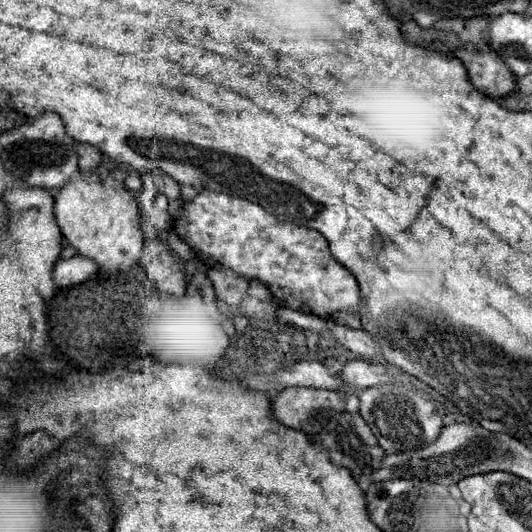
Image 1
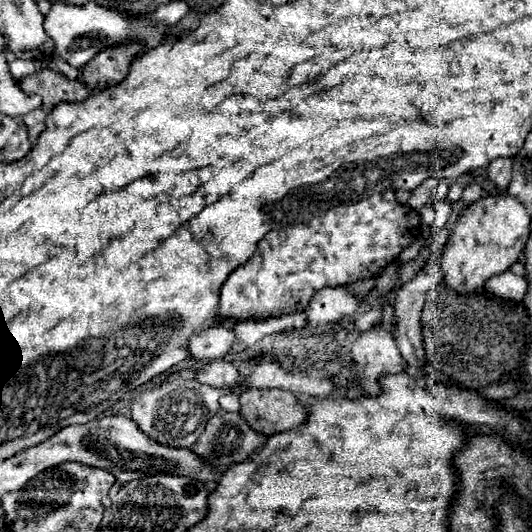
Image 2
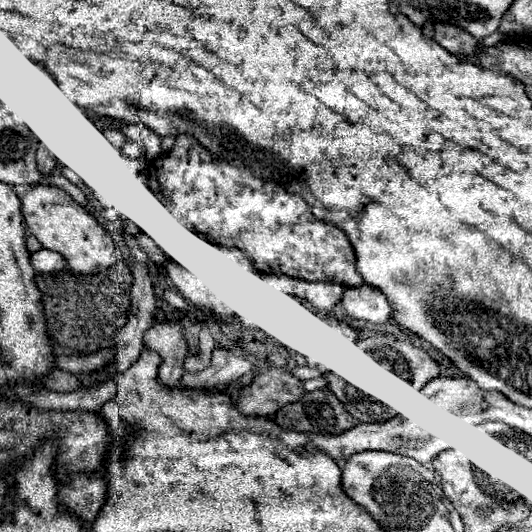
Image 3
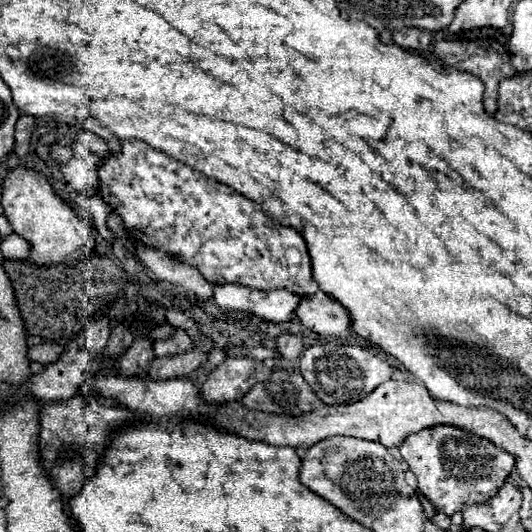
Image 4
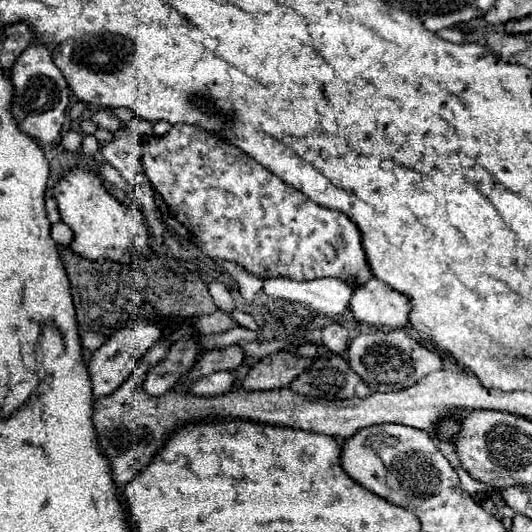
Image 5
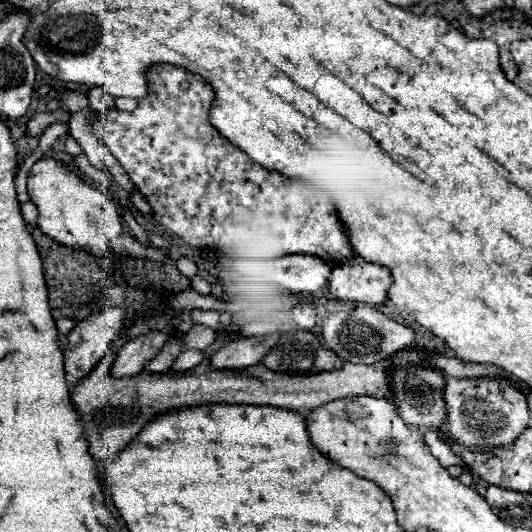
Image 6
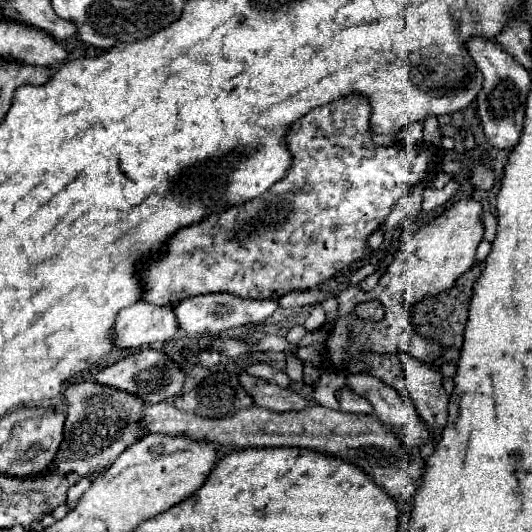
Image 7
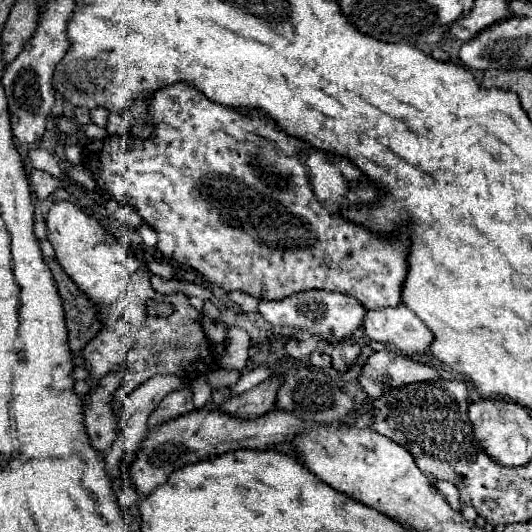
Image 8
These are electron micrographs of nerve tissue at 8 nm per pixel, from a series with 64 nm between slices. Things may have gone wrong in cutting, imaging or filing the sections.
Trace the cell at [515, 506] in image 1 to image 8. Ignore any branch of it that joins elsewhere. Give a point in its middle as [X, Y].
[507, 433]

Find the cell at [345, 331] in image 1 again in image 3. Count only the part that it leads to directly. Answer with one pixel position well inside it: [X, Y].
[362, 303]

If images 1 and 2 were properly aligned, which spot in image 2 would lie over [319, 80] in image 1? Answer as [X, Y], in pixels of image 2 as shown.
[274, 82]

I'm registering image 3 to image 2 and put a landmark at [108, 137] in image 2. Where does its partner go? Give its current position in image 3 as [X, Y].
[461, 101]

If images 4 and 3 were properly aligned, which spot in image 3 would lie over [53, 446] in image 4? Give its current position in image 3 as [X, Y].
[82, 466]

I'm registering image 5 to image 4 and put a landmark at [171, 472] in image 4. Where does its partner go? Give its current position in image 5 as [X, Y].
[218, 460]

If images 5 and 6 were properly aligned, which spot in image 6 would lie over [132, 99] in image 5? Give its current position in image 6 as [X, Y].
[99, 79]

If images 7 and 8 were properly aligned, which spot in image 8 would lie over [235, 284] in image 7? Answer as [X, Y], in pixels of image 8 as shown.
[296, 284]

